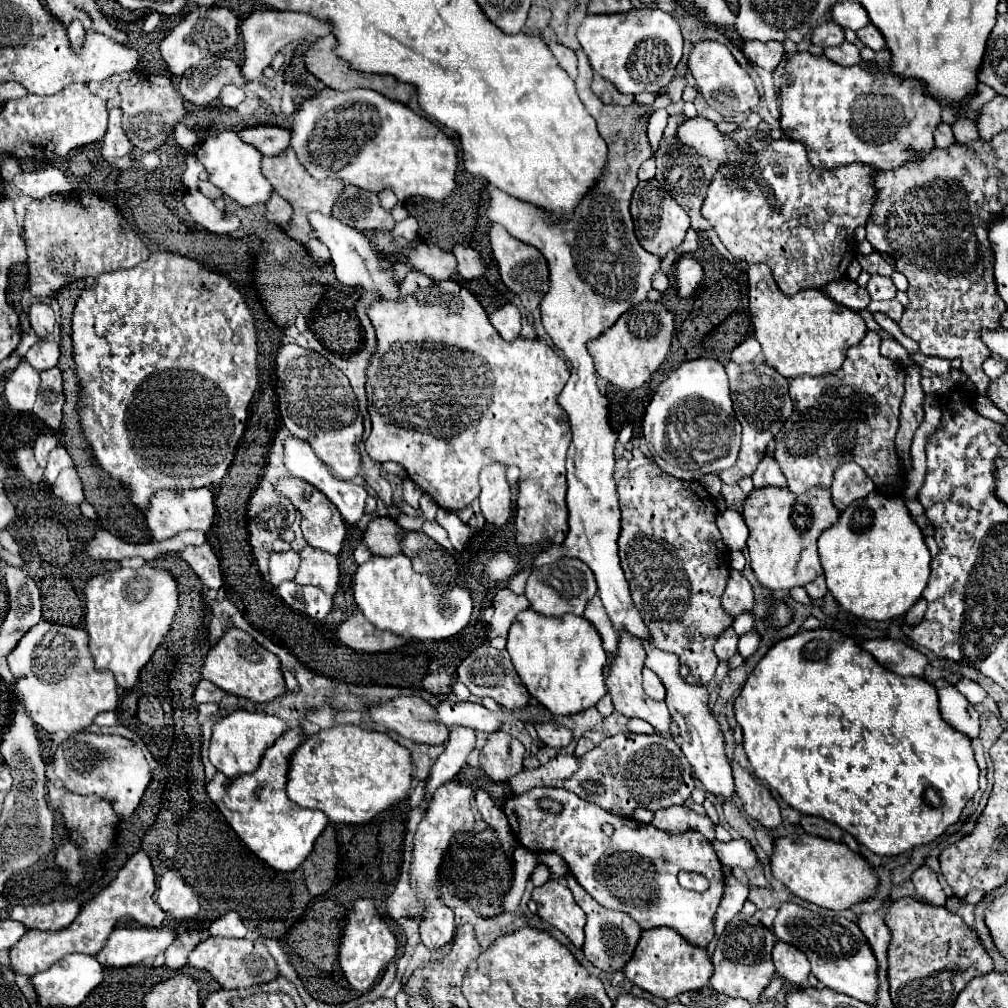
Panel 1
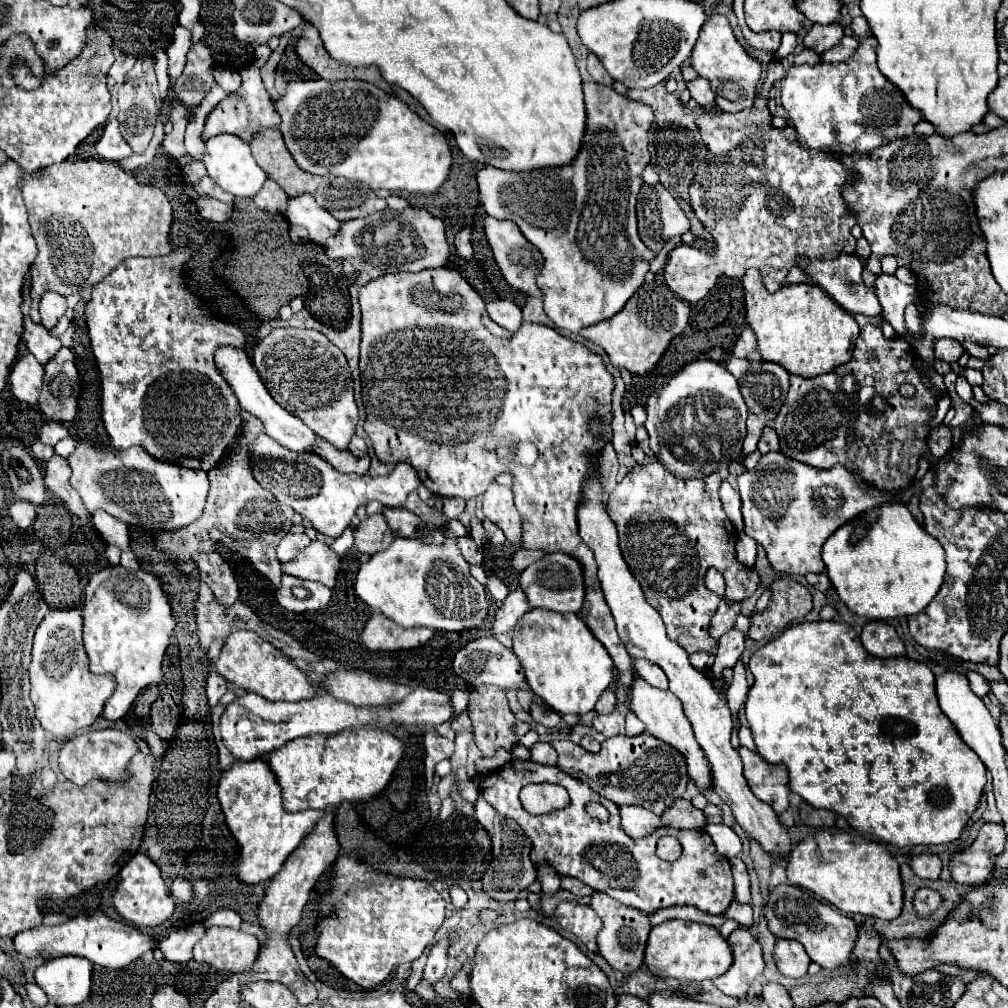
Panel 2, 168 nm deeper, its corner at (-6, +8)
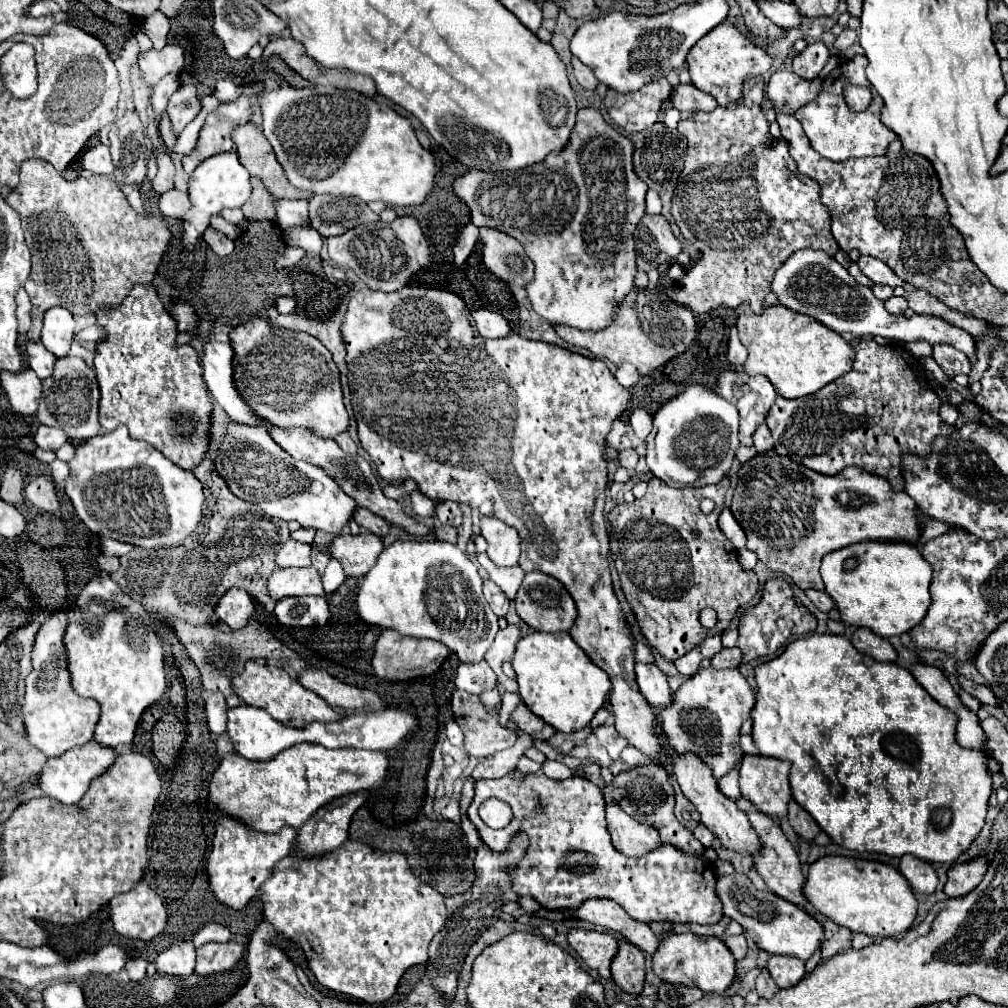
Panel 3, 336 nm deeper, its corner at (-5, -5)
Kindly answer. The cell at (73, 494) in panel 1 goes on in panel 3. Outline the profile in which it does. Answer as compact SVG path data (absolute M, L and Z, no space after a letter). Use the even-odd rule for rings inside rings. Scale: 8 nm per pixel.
M126 426L88 438L76 448L68 466L70 474L64 490L80 520L86 524L92 518L94 528L90 532L98 536L118 542L142 542L140 548L156 550L180 544L202 520L204 494L194 474L174 466L148 442L130 438ZM104 474L118 474L118 480L104 482Z

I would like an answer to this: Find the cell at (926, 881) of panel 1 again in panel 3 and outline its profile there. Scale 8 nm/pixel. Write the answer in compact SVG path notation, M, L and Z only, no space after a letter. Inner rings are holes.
M902 856L898 870L906 876L906 880L916 892L932 894L936 890L938 876L928 862L922 862L920 858L914 858L914 856Z

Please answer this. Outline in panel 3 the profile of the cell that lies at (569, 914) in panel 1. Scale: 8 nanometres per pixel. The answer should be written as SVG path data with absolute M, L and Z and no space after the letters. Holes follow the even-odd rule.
M572 930L568 934L568 942L592 970L596 970L602 978L612 980L610 964L618 952L618 942L612 934L594 930Z

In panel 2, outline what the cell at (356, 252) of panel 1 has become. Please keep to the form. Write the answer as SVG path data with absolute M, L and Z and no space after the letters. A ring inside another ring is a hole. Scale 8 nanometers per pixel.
M299 195L289 199L285 215L289 223L305 227L309 233L309 239L313 241L329 239L335 233L339 233L341 221L337 221L335 217L331 217L331 213L327 213L327 209L317 205L313 195Z

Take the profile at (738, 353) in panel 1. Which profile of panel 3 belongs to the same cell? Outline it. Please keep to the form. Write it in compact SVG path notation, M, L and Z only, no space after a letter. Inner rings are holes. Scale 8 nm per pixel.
M732 328L732 332L730 332L730 340L728 340L728 362L730 364L734 364L736 368L740 368L744 362L746 362L746 356L748 356L748 352L746 352L746 348L742 346L742 342L738 340L738 332L736 332L736 328Z

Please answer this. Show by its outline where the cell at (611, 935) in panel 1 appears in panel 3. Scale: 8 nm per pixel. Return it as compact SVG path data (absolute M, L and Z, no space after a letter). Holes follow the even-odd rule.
M622 940L612 960L612 978L628 994L640 994L644 988L644 954L634 944Z

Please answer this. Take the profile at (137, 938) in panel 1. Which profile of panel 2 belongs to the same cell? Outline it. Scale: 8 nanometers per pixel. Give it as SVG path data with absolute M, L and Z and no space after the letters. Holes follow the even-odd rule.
M91 909L83 911L77 917L69 919L63 925L57 927L35 927L35 929L25 929L15 935L15 949L23 953L25 957L43 957L43 959L53 959L59 955L81 955L89 959L93 965L109 967L109 969L121 969L139 959L145 951L157 947L157 939L123 923L123 921L113 921L103 915L101 909Z

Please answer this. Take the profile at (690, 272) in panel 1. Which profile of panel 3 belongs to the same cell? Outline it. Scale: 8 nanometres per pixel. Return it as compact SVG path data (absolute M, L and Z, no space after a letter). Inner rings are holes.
M746 78L742 86L742 102L716 108L710 114L698 112L694 118L680 120L678 124L678 132L688 140L688 152L672 194L672 216L682 236L696 246L702 256L686 272L680 266L672 266L664 276L664 288L674 302L698 314L710 312L716 306L736 310L742 302L748 302L752 312L760 314L764 296L770 292L774 272L792 252L814 248L834 256L840 250L830 232L830 212L820 202L818 184L798 172L796 162L788 152L788 142L772 138L768 130L770 124L760 108L762 96L764 78Z

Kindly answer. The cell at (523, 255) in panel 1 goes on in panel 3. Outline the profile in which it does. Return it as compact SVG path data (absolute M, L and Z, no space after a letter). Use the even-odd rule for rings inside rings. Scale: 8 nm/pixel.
M480 228L480 240L484 244L482 246L482 260L488 266L488 270L492 274L496 274L500 280L512 282L518 286L526 286L530 282L530 278L534 278L534 264L528 258L528 254L524 252L524 246L516 238L504 234L504 232L498 232L494 228Z

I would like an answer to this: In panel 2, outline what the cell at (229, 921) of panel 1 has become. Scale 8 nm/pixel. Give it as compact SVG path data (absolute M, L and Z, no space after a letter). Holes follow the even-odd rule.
M219 909L215 911L213 915L207 917L205 921L205 927L213 927L213 925L223 925L223 927L233 927L233 929L239 929L241 927L241 917L239 913L231 911L231 909Z

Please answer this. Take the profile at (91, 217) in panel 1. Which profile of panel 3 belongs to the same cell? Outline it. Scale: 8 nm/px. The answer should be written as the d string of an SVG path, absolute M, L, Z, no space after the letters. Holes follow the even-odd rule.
M46 160L22 162L20 182L4 200L20 214L26 244L32 254L32 272L24 284L32 300L32 326L28 330L28 340L32 342L40 342L42 314L52 306L66 306L72 314L94 314L120 306L134 284L152 282L170 242L166 222L156 216L136 214L112 178L86 175L66 180Z

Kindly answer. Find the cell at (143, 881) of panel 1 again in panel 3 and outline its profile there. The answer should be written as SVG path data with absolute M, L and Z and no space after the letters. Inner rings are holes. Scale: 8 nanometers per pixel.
M142 880L134 890L118 894L108 905L116 932L138 940L152 940L166 926L166 906Z

